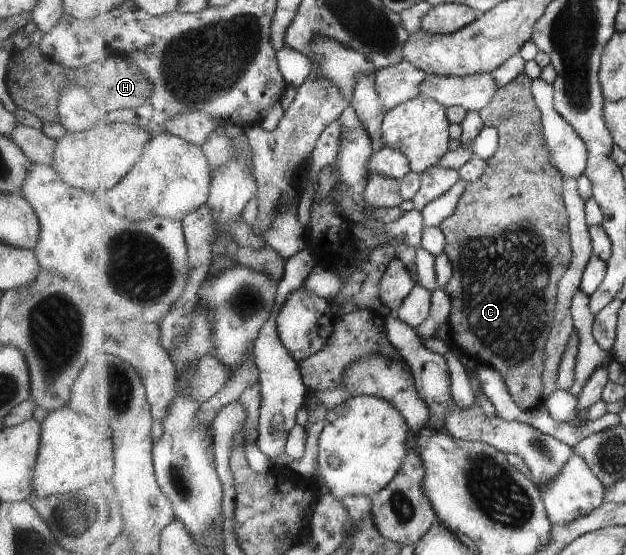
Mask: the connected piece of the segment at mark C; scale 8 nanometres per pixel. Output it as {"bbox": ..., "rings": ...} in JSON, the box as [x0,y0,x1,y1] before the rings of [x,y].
{"bbox":[441,74,574,410],"rings":[[[521,74],[511,84],[499,88],[491,104],[480,110],[485,126],[499,131],[499,148],[487,161],[486,173],[478,181],[468,183],[457,212],[441,226],[446,236],[444,253],[451,259],[454,270],[445,288],[452,300],[449,323],[453,346],[460,347],[479,364],[498,370],[504,376],[515,404],[525,410],[541,406],[543,400],[542,374],[546,344],[556,317],[558,284],[574,255],[570,241],[570,214],[564,201],[564,178],[550,159],[542,112],[531,96],[531,84],[533,79]]]}

